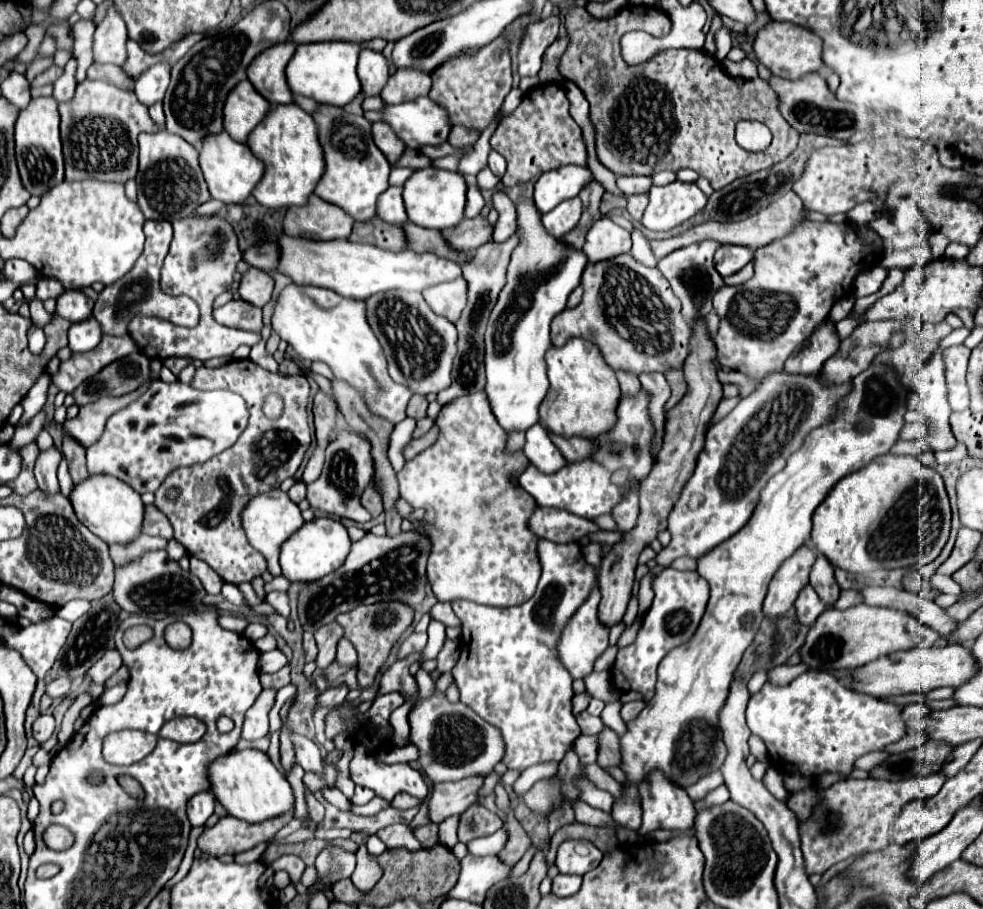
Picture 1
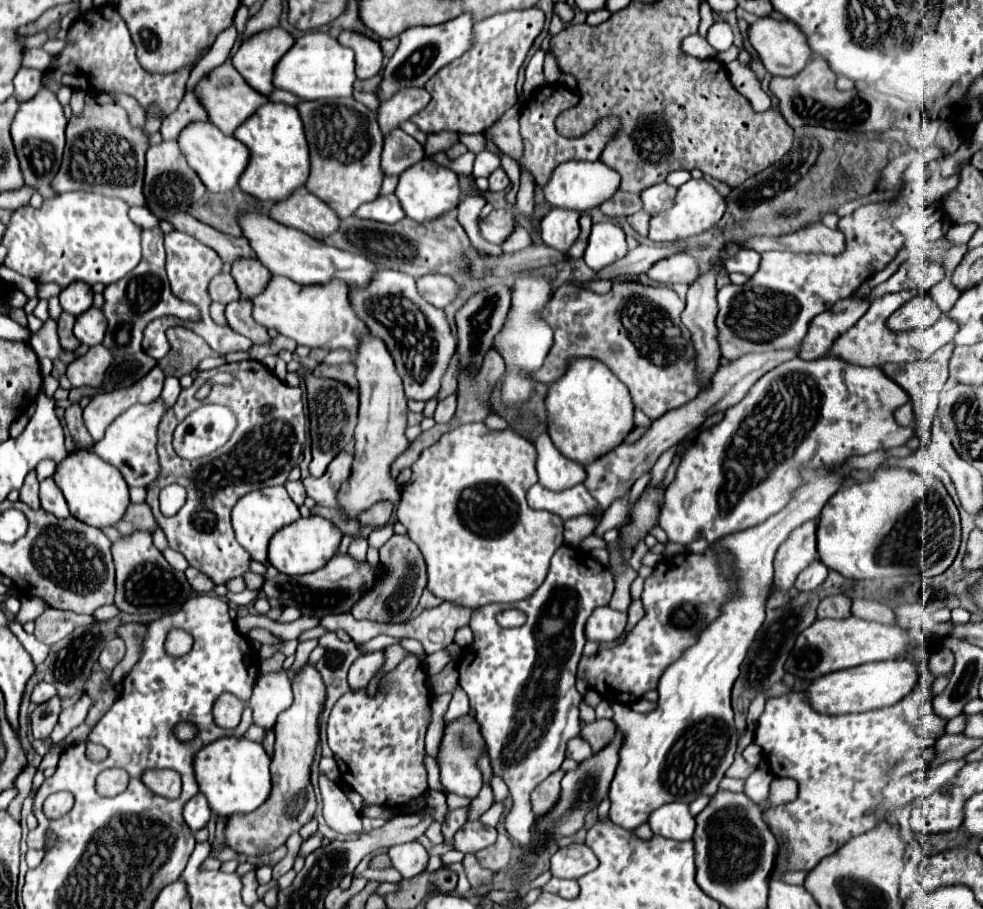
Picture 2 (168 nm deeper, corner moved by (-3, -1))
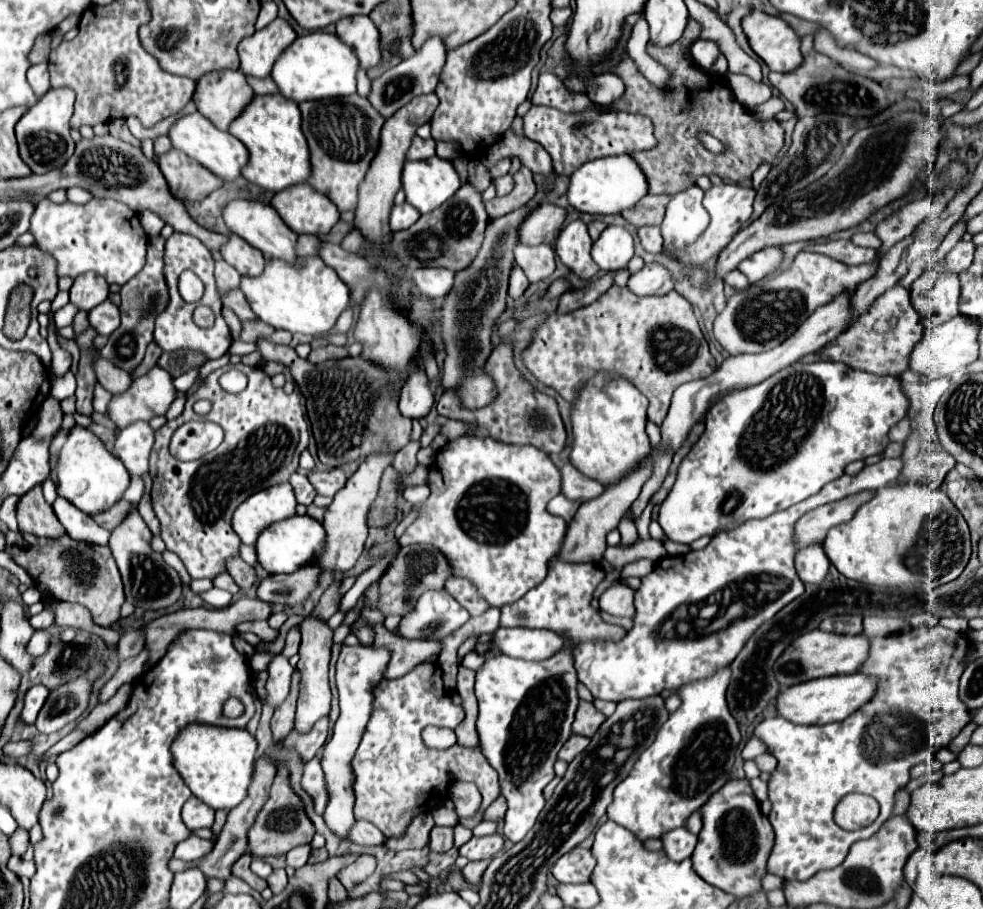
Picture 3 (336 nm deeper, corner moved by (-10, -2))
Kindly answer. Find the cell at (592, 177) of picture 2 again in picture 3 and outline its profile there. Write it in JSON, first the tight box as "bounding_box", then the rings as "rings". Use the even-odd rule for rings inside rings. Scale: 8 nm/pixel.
{"bounding_box":[568,155,648,215],"rings":[[[630,155],[624,157],[604,157],[594,159],[578,167],[570,175],[570,187],[568,187],[568,203],[580,211],[590,215],[606,215],[606,213],[620,213],[624,209],[630,209],[636,205],[648,191],[648,183],[636,161],[632,161]]]}

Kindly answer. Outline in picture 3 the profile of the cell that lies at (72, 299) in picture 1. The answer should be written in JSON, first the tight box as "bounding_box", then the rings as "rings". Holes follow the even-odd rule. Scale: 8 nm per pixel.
{"bounding_box":[70,273,108,311],"rings":[[[84,273],[74,279],[70,289],[70,303],[82,311],[90,311],[108,299],[108,283],[96,273]]]}

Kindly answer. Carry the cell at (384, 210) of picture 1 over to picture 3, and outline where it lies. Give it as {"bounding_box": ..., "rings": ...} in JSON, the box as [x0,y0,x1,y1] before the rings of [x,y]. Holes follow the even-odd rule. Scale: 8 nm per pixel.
{"bounding_box":[390,203,420,231],"rings":[[[408,203],[394,205],[390,211],[390,229],[392,231],[408,229],[410,225],[414,225],[418,221],[418,217],[420,217],[420,213],[412,205],[408,205]]]}

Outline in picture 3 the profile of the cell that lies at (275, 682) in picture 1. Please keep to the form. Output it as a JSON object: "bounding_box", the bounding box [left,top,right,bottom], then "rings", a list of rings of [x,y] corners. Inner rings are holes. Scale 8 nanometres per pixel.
{"bounding_box":[282,629,300,659],"rings":[[[290,629],[286,635],[286,645],[282,649],[282,655],[290,659],[292,655],[298,653],[298,647],[300,647],[300,633],[296,629]]]}

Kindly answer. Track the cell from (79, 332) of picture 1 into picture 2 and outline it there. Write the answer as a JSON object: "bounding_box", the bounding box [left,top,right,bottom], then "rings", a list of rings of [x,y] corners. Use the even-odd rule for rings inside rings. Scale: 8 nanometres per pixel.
{"bounding_box":[73,306,107,346],"rings":[[[93,306],[87,312],[83,312],[81,316],[77,316],[73,332],[81,340],[81,344],[97,346],[97,344],[101,344],[105,330],[107,330],[107,318],[103,316],[101,308]]]}

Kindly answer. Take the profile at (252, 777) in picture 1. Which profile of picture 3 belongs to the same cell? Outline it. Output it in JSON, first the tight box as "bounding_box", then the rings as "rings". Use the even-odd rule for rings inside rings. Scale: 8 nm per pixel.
{"bounding_box":[172,725,256,811],"rings":[[[188,725],[172,743],[174,765],[190,791],[212,809],[230,811],[240,805],[254,777],[256,739],[246,729],[224,729],[210,725]]]}

